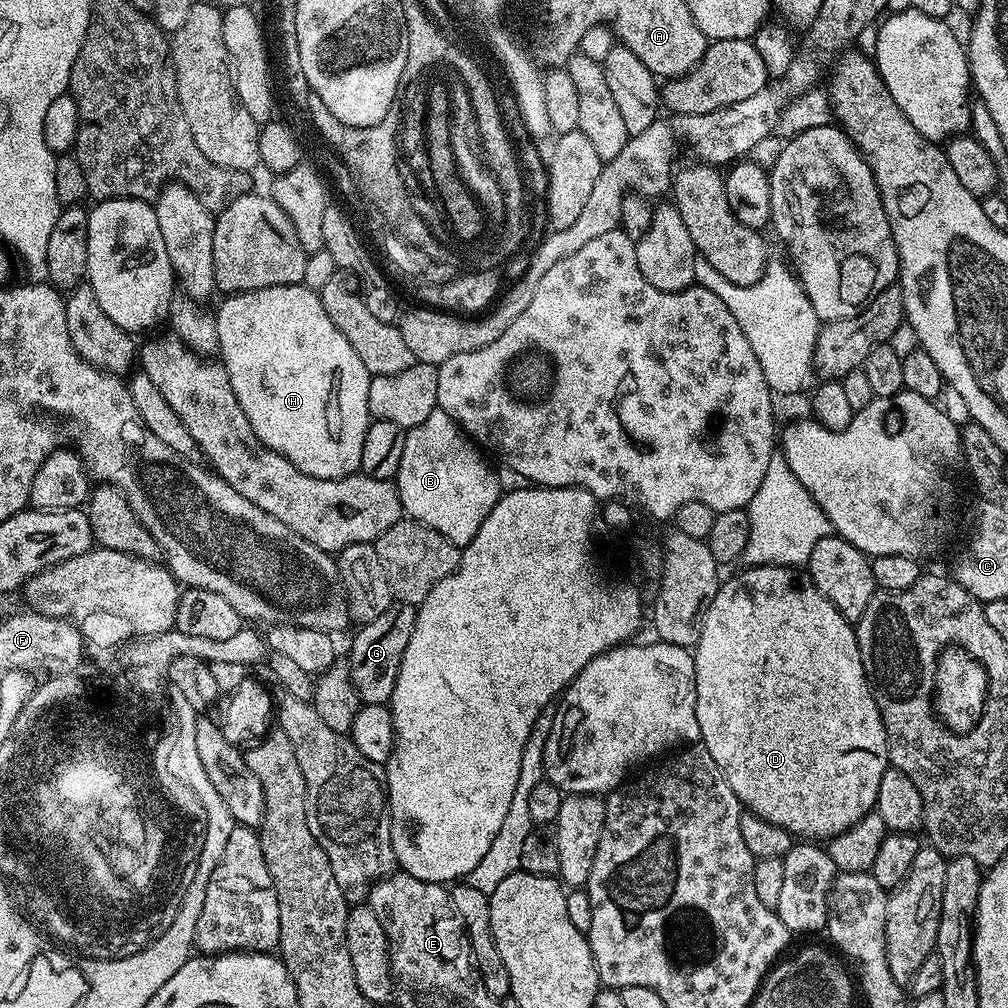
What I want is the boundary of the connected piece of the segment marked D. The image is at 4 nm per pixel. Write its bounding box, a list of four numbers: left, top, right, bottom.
[694,564,890,842]

